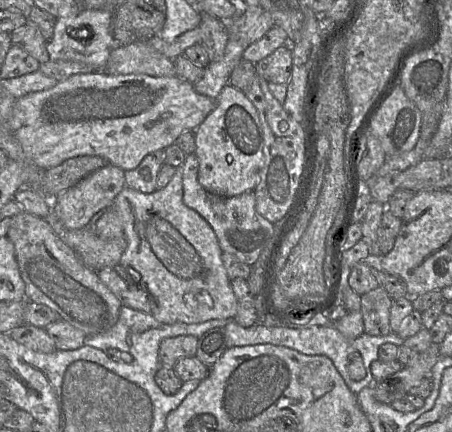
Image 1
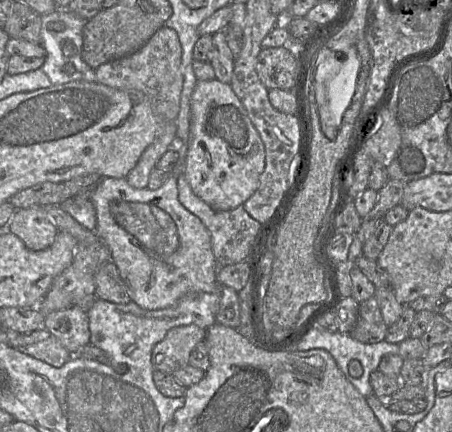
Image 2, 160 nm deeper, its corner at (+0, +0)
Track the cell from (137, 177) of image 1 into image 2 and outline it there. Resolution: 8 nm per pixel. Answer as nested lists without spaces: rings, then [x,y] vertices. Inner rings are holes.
[[[166,26],[159,28],[154,35],[135,53],[123,58],[111,60],[95,69],[97,83],[120,90],[138,90],[146,94],[154,112],[165,120],[164,131],[143,152],[136,166],[126,179],[130,186],[145,189],[151,172],[159,159],[168,151],[168,146],[177,134],[177,117],[183,86],[181,72],[182,48],[175,30]]]

